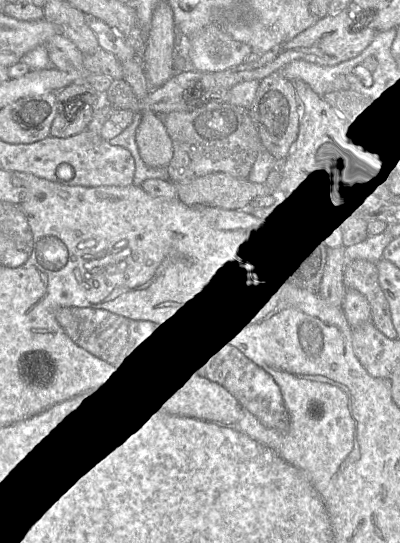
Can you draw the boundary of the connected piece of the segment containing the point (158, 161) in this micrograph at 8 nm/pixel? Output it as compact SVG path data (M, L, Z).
M142 108L143 119L136 133L136 143L143 162L149 167L168 167L173 158L173 144L165 125L153 111Z

